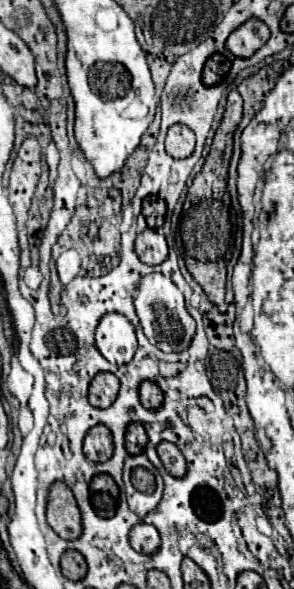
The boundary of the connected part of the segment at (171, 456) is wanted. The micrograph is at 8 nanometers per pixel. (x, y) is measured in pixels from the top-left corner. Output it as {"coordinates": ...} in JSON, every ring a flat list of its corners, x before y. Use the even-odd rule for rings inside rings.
{"coordinates":[[160,442,160,446,158,446,158,456,160,456,164,468,166,468,174,478,186,476,186,460,184,460,184,456,182,456,182,452,178,450,176,444,172,444,172,442]]}

